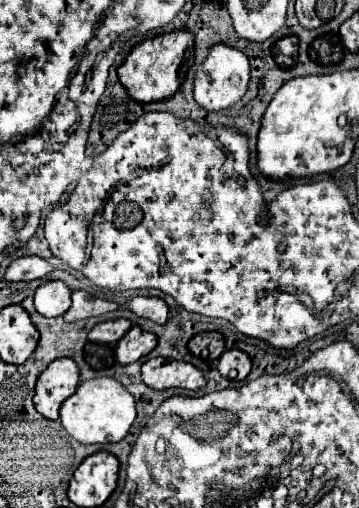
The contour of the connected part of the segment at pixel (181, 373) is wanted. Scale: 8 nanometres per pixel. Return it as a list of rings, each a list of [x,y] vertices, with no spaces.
[[[147,359],[141,367],[143,381],[153,389],[169,389],[169,387],[185,387],[185,389],[201,389],[207,385],[203,373],[187,363],[173,359]]]

